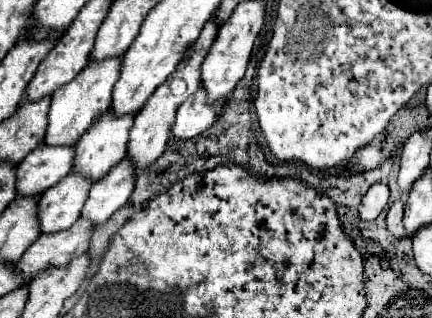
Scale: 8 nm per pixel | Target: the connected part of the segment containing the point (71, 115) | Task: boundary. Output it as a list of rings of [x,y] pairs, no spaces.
[[[108,57],[102,61],[88,61],[88,65],[78,73],[74,81],[52,93],[52,105],[48,113],[48,131],[44,143],[48,145],[74,145],[82,133],[92,125],[92,119],[100,115],[112,103],[114,81],[122,67],[122,57]]]

